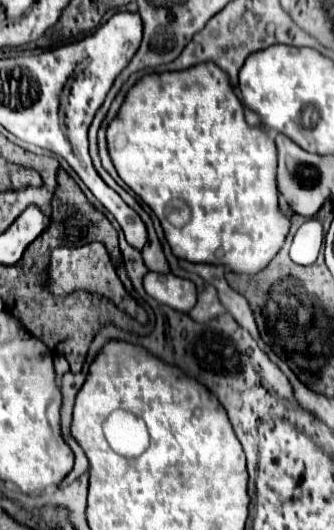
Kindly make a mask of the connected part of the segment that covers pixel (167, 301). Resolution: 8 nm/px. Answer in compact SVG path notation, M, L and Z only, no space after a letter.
M147 273L143 277L143 289L159 303L175 309L175 311L191 311L195 301L197 301L197 293L195 293L195 285L187 279L175 277L175 275L161 275L161 273Z

